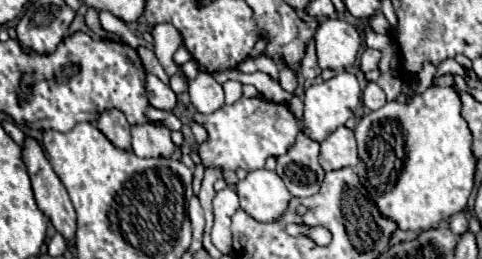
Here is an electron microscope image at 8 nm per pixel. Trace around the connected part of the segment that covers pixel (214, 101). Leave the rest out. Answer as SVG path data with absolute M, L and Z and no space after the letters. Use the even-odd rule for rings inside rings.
M198 73L196 79L184 77L184 81L188 85L190 101L200 113L214 113L220 109L220 85L208 73Z

